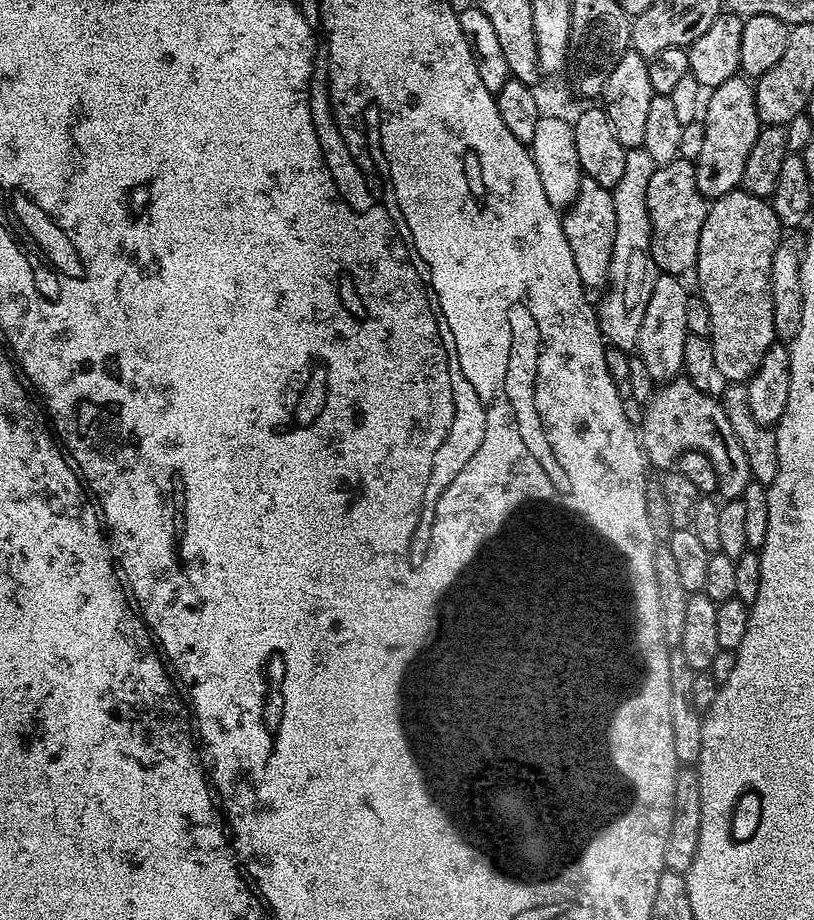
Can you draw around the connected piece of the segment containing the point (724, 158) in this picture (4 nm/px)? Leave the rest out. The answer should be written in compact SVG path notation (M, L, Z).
M737 74L722 82L722 86L711 89L706 96L702 123L706 130L706 142L702 145L702 154L698 154L694 163L698 190L705 200L711 202L740 187L746 158L750 158L750 146L754 146L760 133L762 125L756 113L753 85L743 75Z

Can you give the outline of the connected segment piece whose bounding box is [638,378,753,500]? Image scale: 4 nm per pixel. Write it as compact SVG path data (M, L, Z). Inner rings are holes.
M677 378L661 383L653 391L648 403L643 405L644 417L641 418L640 424L638 420L640 446L644 449L645 461L653 469L660 468L659 470L671 469L684 452L698 450L702 454L706 454L706 458L710 458L710 463L714 466L716 477L720 483L719 495L722 494L721 497L724 500L738 500L743 497L746 486L753 483L750 462L746 462L746 454L742 450L738 438L734 438L734 429L730 426L730 418L726 418L723 403L717 397L715 400L714 397L708 395L712 394L694 386L686 378Z

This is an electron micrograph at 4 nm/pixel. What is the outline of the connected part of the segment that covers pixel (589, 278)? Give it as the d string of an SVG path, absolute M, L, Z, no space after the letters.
M584 178L576 200L567 206L562 219L566 242L570 242L570 254L574 254L574 266L578 266L578 278L582 278L585 289L603 289L608 282L616 237L616 211L611 191L598 186L598 182Z

